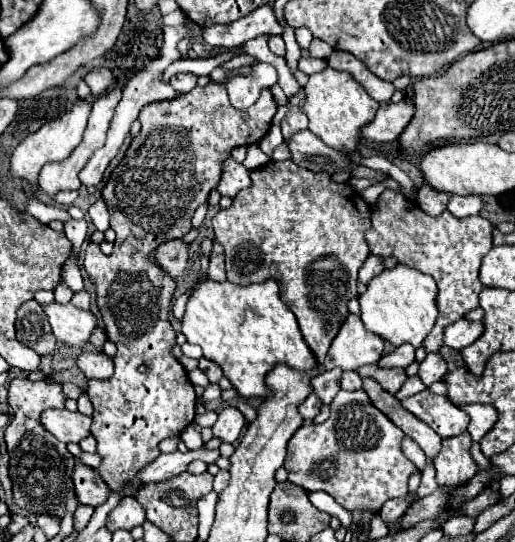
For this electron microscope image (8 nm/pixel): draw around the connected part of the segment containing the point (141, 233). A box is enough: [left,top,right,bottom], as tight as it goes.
[83,82,277,490]

